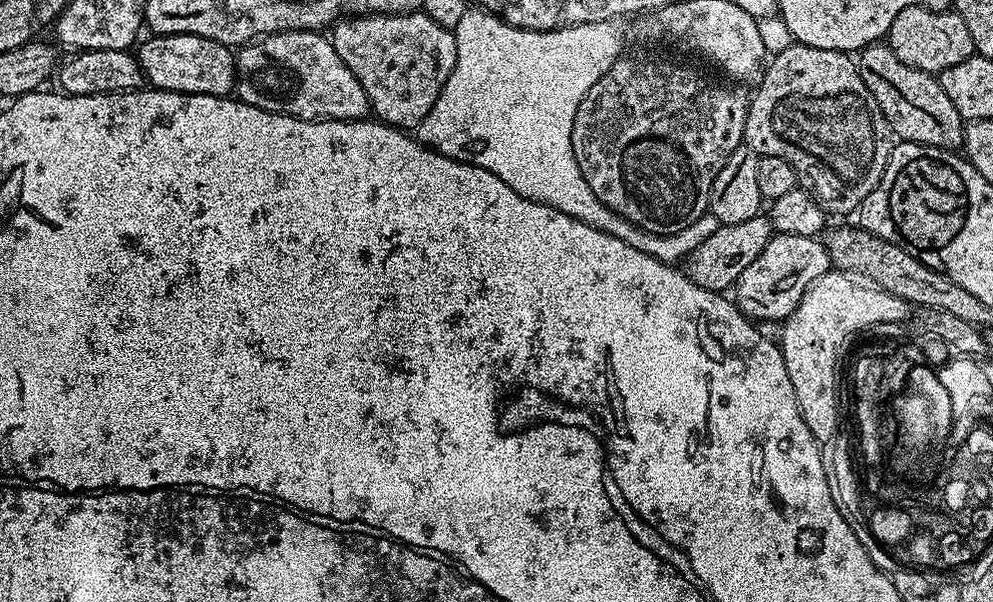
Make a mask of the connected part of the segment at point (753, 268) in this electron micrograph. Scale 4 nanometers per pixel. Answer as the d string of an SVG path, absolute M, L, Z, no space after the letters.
M776 234L773 235L770 242L766 242L766 250L762 250L762 254L758 254L758 258L754 258L754 262L750 262L750 266L746 266L746 270L742 270L742 274L736 279L734 300L740 311L753 321L777 320L777 322L783 322L796 309L798 302L802 302L802 298L811 284L828 271L830 271L828 250L817 237L802 234Z

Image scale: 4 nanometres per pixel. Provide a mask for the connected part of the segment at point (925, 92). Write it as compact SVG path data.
M887 43L868 44L858 53L858 67L866 90L878 102L880 113L892 128L893 137L909 144L925 144L935 148L956 150L964 143L964 117L954 110L954 102L942 90L933 73L914 70L898 62L898 54L888 49Z

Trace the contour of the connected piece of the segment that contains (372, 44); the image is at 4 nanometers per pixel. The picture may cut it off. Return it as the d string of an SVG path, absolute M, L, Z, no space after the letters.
M422 10L341 18L332 25L330 39L338 58L350 66L350 74L366 90L371 115L401 130L415 130L430 114L456 61L455 31L438 26Z

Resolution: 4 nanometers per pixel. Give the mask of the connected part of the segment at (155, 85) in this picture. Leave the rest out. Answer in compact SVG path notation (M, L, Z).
M152 34L147 38L144 45L139 45L138 59L144 79L153 89L203 96L228 96L235 89L236 58L229 45L194 34Z

